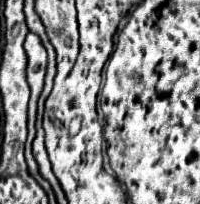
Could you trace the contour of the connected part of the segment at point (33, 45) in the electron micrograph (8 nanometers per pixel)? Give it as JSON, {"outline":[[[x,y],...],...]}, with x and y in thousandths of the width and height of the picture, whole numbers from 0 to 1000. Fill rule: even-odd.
{"outline":[[[145,181],[125,191],[125,260],[135,260],[135,407],[155,436],[155,495],[145,495],[145,583],[175,583],[175,534],[185,534],[185,485],[215,436],[215,377],[225,377],[225,328],[235,328],[235,260],[225,230],[205,221],[195,181]]]}

